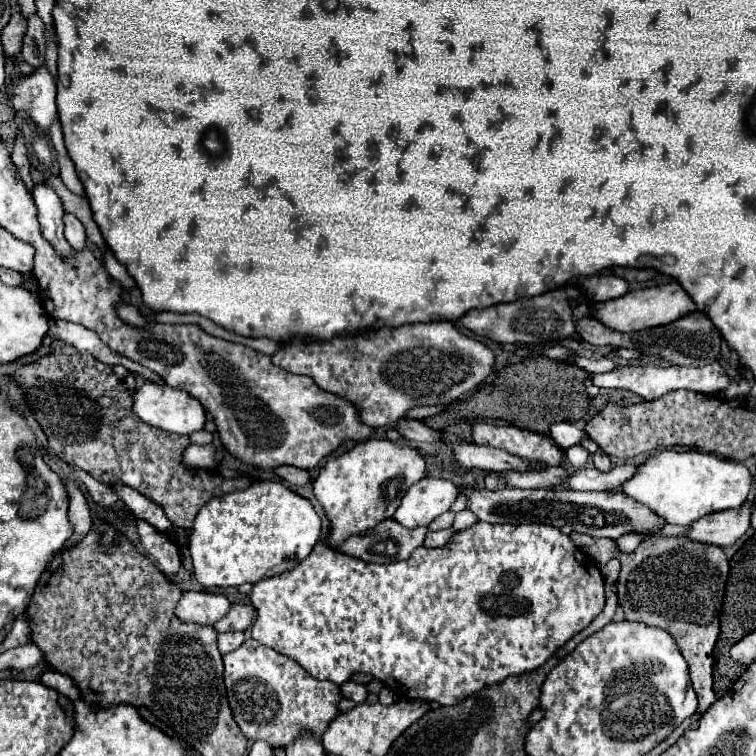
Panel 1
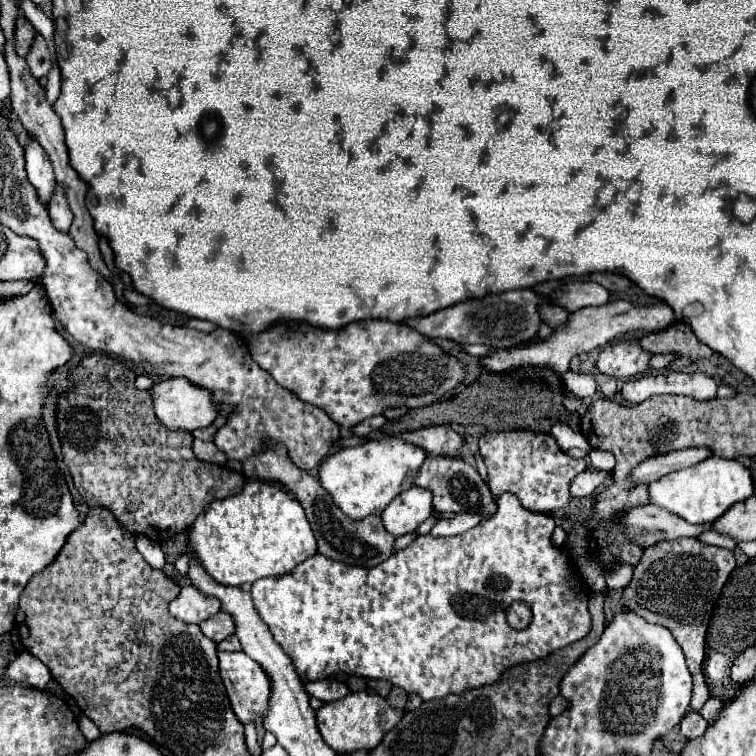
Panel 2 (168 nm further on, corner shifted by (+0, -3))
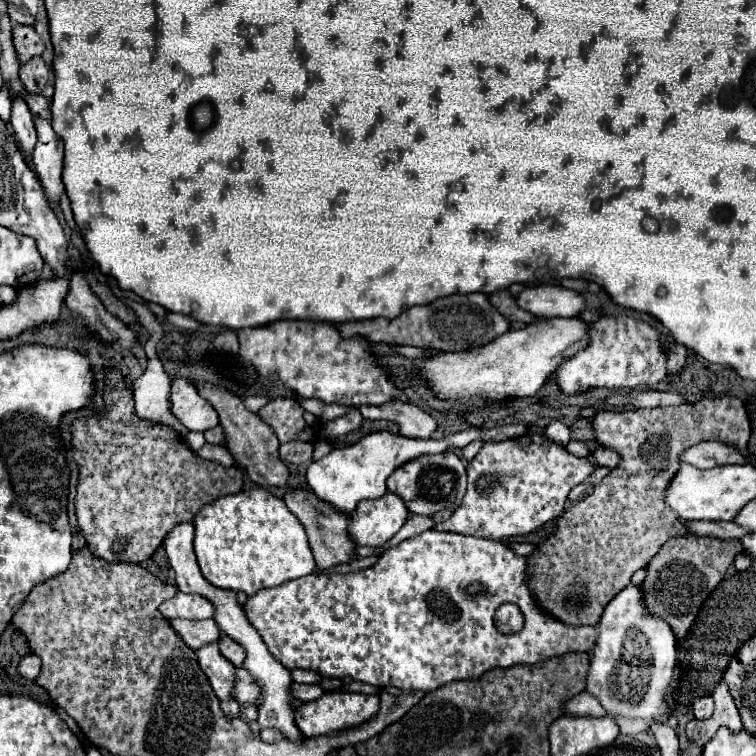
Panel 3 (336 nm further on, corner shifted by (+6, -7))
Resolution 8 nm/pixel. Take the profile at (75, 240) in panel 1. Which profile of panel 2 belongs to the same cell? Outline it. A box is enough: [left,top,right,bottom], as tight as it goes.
[50,186,72,232]

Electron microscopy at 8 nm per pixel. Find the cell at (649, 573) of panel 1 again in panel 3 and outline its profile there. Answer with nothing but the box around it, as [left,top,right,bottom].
[642,534,744,640]

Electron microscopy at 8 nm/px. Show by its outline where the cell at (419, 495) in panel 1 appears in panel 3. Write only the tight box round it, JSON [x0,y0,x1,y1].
[346,492,410,546]

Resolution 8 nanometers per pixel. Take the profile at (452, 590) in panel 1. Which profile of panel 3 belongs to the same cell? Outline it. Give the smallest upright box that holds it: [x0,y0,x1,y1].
[246,530,598,692]

